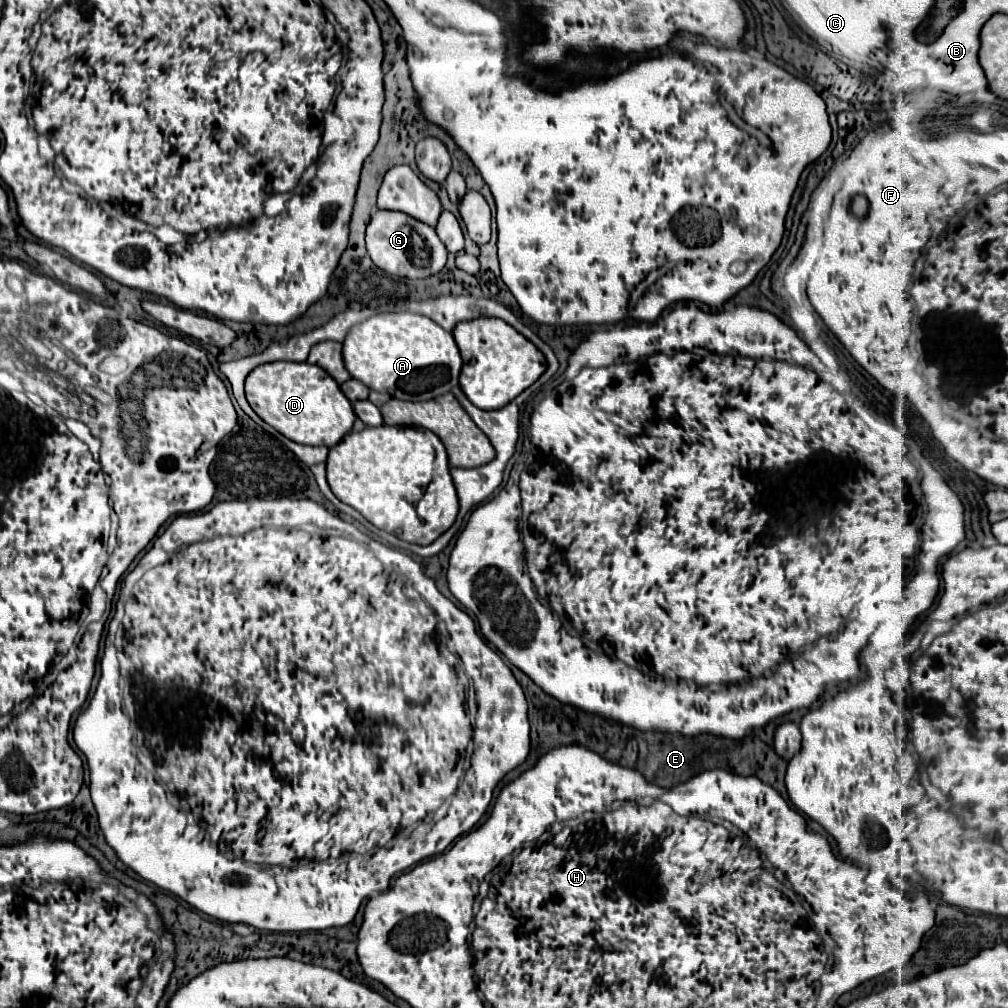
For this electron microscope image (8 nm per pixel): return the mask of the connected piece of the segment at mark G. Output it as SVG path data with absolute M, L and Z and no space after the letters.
M387 209L375 211L375 215L367 225L365 243L371 261L379 269L399 277L423 279L439 273L447 263L447 249L445 245L441 245L441 239L435 233L435 229L401 211L387 211Z

